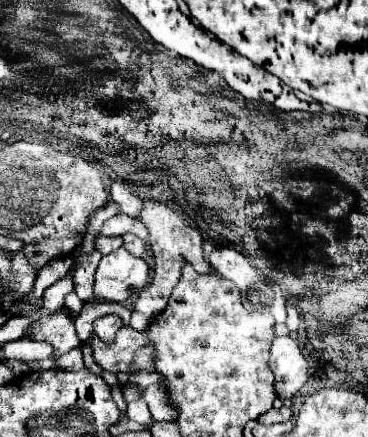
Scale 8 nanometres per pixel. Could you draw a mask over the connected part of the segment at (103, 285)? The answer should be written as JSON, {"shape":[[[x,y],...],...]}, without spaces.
{"shape":[[[123,246],[101,258],[95,274],[95,296],[123,304],[141,292],[151,280],[151,268],[143,258],[133,256]]]}

